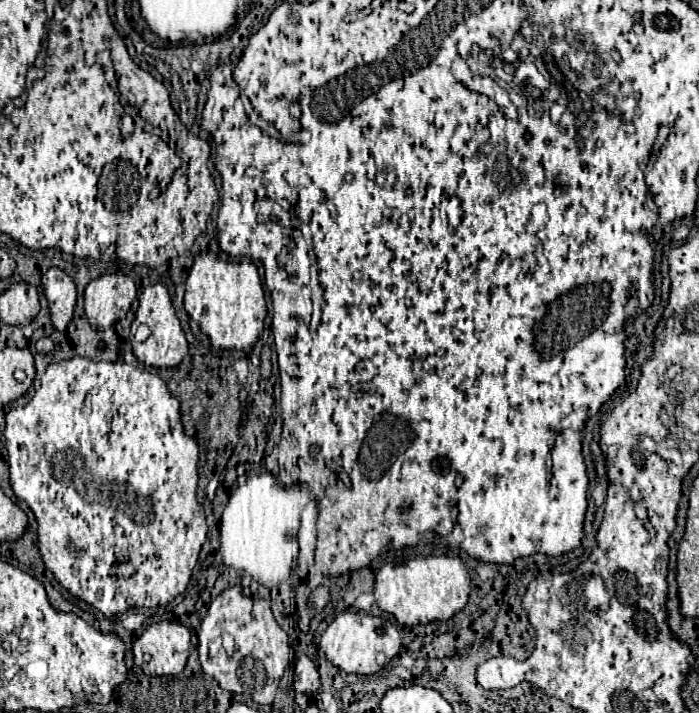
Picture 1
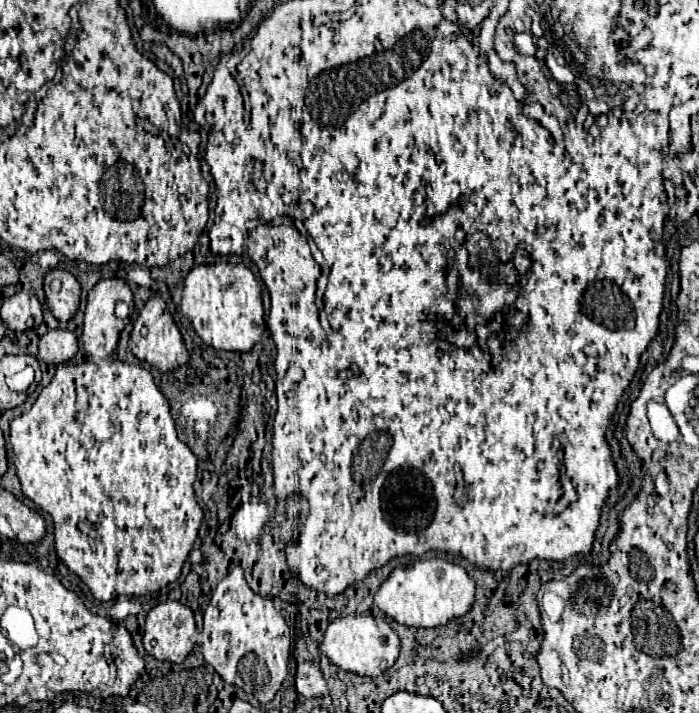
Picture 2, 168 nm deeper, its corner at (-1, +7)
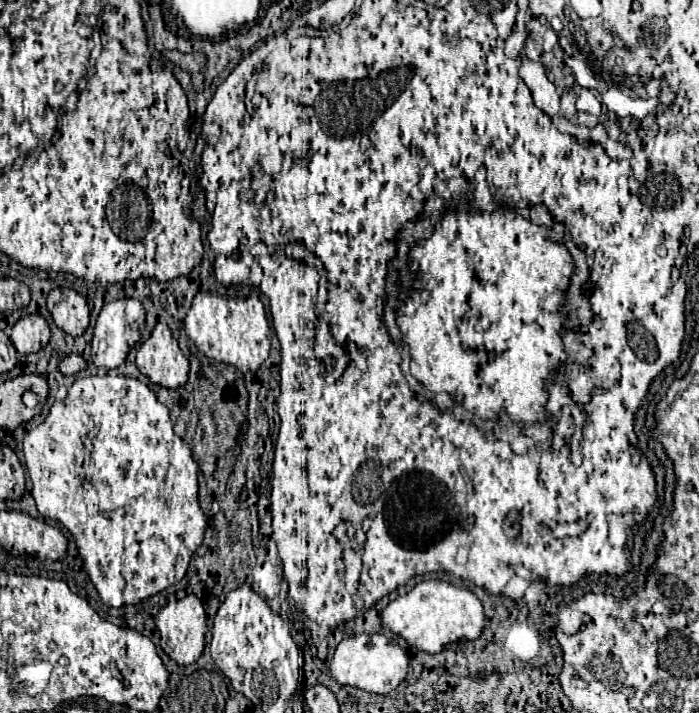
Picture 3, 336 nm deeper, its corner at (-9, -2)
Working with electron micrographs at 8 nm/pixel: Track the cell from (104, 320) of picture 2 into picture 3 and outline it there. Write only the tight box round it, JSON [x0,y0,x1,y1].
[91,298,146,370]

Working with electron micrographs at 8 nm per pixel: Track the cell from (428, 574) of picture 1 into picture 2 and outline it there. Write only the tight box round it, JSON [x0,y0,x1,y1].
[374,557,474,627]

